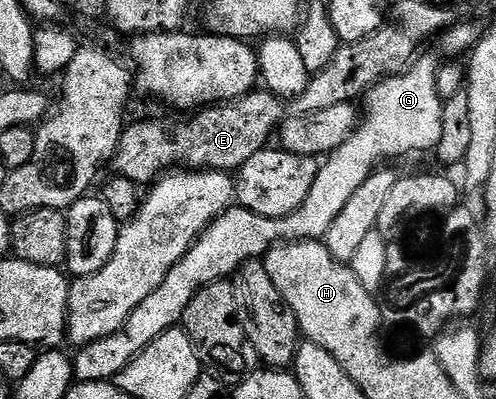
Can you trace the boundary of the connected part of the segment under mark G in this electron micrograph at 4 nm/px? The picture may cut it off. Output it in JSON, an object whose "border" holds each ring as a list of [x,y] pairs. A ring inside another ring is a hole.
{"border":[[[419,54],[418,58],[402,74],[394,75],[390,79],[381,79],[371,91],[366,92],[364,96],[366,111],[364,107],[364,114],[361,116],[358,127],[352,133],[352,137],[348,137],[348,141],[344,145],[340,145],[340,149],[325,156],[324,162],[316,173],[316,181],[312,181],[312,189],[301,209],[293,211],[288,217],[273,219],[272,217],[260,217],[260,213],[252,213],[248,209],[234,205],[220,217],[216,217],[198,236],[198,240],[188,249],[188,253],[184,253],[184,257],[180,261],[176,261],[176,265],[172,265],[172,269],[168,269],[168,277],[164,277],[164,281],[160,281],[157,289],[148,293],[148,297],[144,297],[144,301],[140,301],[140,305],[136,305],[136,309],[132,309],[124,326],[116,333],[112,333],[100,341],[85,343],[73,352],[75,380],[79,383],[108,383],[117,380],[119,373],[135,357],[144,353],[144,349],[148,349],[148,345],[152,345],[152,341],[156,341],[156,337],[179,326],[184,309],[188,309],[192,297],[196,297],[196,293],[200,293],[202,287],[221,279],[230,279],[235,271],[242,268],[242,264],[250,259],[262,259],[269,253],[270,248],[277,244],[292,243],[299,239],[325,240],[332,221],[336,221],[336,216],[344,210],[344,205],[348,205],[352,193],[356,193],[356,189],[360,189],[360,185],[364,185],[364,181],[368,181],[368,177],[374,174],[379,165],[385,164],[382,163],[385,159],[398,159],[401,155],[412,154],[413,151],[433,152],[440,141],[440,125],[442,124],[442,108],[439,106],[440,100],[436,89],[440,59],[426,54]]]}

